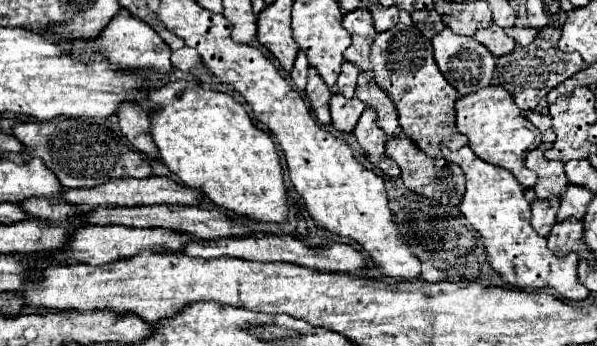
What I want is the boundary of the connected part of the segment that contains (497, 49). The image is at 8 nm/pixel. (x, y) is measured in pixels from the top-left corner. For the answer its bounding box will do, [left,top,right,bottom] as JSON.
[474,24,516,56]

